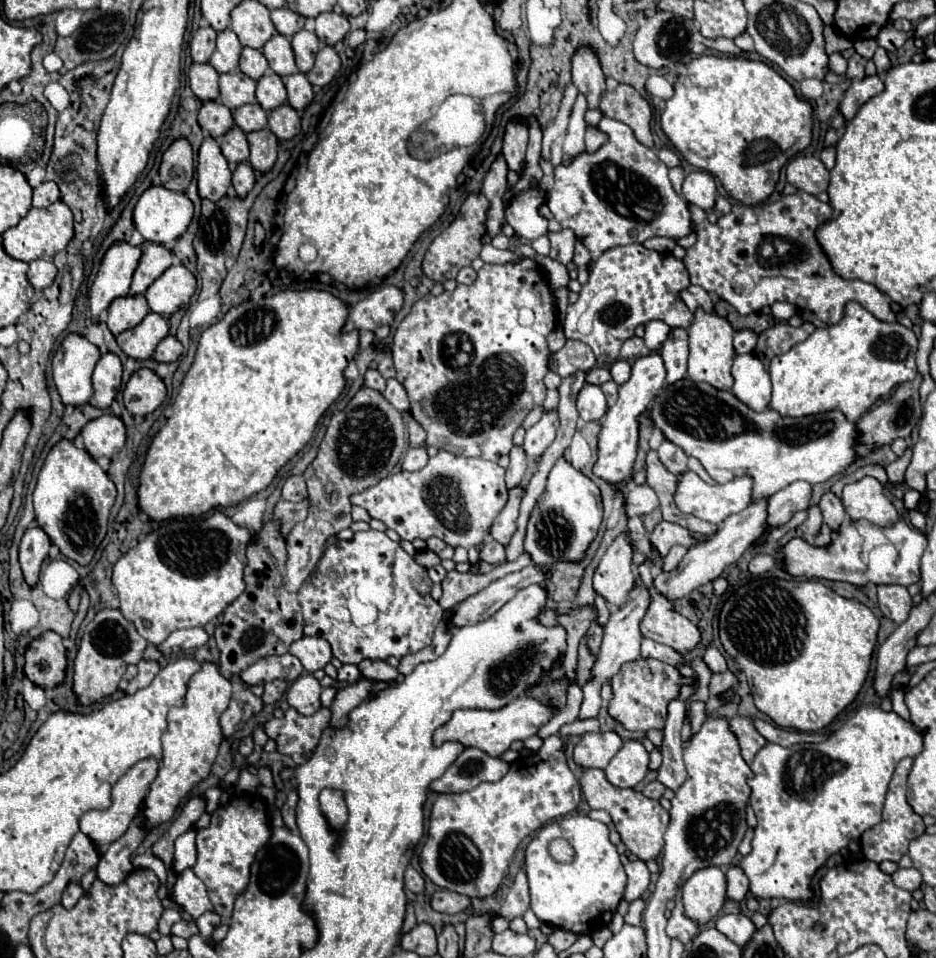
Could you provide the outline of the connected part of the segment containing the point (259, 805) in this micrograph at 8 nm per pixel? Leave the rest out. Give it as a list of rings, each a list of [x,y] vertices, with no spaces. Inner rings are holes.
[[[256,795],[234,797],[228,805],[218,807],[212,813],[212,821],[206,829],[198,831],[198,837],[196,837],[198,861],[192,867],[192,871],[206,885],[214,911],[222,919],[230,919],[236,895],[240,895],[248,887],[250,865],[256,857],[256,851],[264,847],[268,839],[270,839],[270,825],[268,825],[266,805]]]

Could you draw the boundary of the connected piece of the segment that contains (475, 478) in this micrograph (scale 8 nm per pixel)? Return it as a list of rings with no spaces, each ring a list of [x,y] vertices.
[[[438,451],[438,455],[434,455],[432,459],[428,459],[428,465],[426,465],[424,469],[420,469],[420,471],[412,471],[412,473],[410,473],[410,471],[392,473],[392,475],[388,475],[386,479],[382,479],[378,485],[374,485],[374,487],[366,489],[364,493],[352,495],[352,503],[354,503],[354,505],[364,507],[364,509],[370,513],[370,517],[372,517],[372,519],[382,521],[388,529],[394,529],[394,531],[396,531],[402,539],[406,539],[406,541],[414,541],[416,537],[420,537],[420,539],[438,537],[438,539],[446,541],[446,543],[448,543],[448,545],[452,545],[452,547],[464,547],[464,549],[468,549],[468,547],[476,547],[478,543],[482,543],[482,541],[484,541],[484,537],[486,537],[486,535],[488,535],[488,531],[490,531],[492,521],[494,521],[494,519],[496,519],[496,515],[502,511],[502,507],[506,505],[506,501],[508,501],[508,491],[506,491],[506,485],[504,485],[504,469],[502,469],[498,463],[482,461],[482,459],[476,459],[476,457],[460,457],[460,455],[452,455],[452,453],[448,453],[448,451]]]

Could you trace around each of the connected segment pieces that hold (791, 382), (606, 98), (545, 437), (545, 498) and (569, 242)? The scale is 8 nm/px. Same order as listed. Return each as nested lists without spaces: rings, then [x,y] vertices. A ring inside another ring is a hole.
[[[848,303],[844,309],[844,317],[840,323],[816,329],[806,341],[798,343],[798,347],[792,347],[788,353],[778,355],[770,363],[770,377],[772,377],[772,401],[770,409],[780,411],[780,415],[788,417],[802,417],[802,415],[814,415],[822,411],[840,409],[850,421],[858,421],[860,415],[872,407],[872,403],[888,395],[894,385],[910,381],[916,377],[916,349],[918,339],[912,329],[906,329],[902,323],[886,323],[876,319],[868,309],[864,309],[858,303]]]
[[[618,85],[614,91],[606,91],[600,101],[600,109],[606,117],[626,123],[632,127],[638,141],[646,147],[654,147],[652,133],[650,133],[650,117],[652,109],[648,101],[630,85]]]
[[[550,411],[550,413],[544,413],[542,419],[526,431],[526,439],[524,439],[522,447],[524,447],[526,461],[530,467],[546,451],[546,447],[554,441],[556,429],[558,429],[558,415],[556,415],[556,411]]]
[[[562,457],[550,471],[546,491],[538,501],[538,507],[534,507],[530,515],[524,549],[538,565],[554,565],[556,561],[578,561],[584,557],[584,551],[596,537],[600,521],[600,489]]]
[[[560,231],[560,233],[548,233],[550,237],[550,243],[552,243],[552,249],[550,249],[550,259],[554,261],[560,261],[562,265],[568,265],[572,261],[572,255],[574,255],[574,245],[576,245],[576,239],[574,239],[574,233],[572,231]]]

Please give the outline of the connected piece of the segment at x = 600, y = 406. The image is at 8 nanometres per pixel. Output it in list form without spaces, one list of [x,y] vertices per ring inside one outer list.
[[[586,385],[578,395],[576,407],[584,421],[598,421],[608,411],[606,395],[598,385]]]

